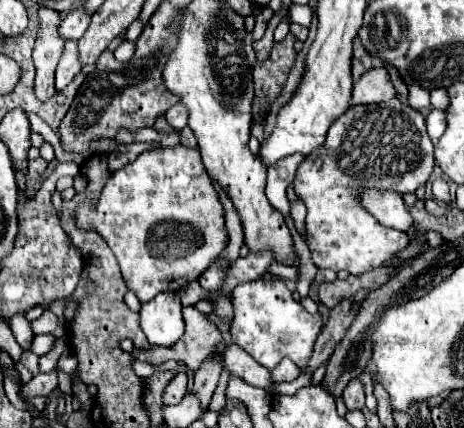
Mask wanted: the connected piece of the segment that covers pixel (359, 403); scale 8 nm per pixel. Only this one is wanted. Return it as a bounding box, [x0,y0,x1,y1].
[342,378,364,410]

